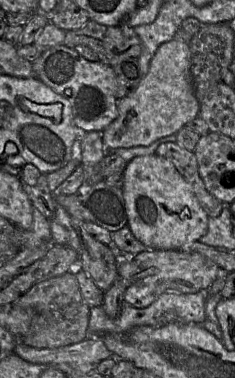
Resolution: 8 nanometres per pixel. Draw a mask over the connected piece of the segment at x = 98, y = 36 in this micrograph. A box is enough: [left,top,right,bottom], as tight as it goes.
[64,19,142,66]

